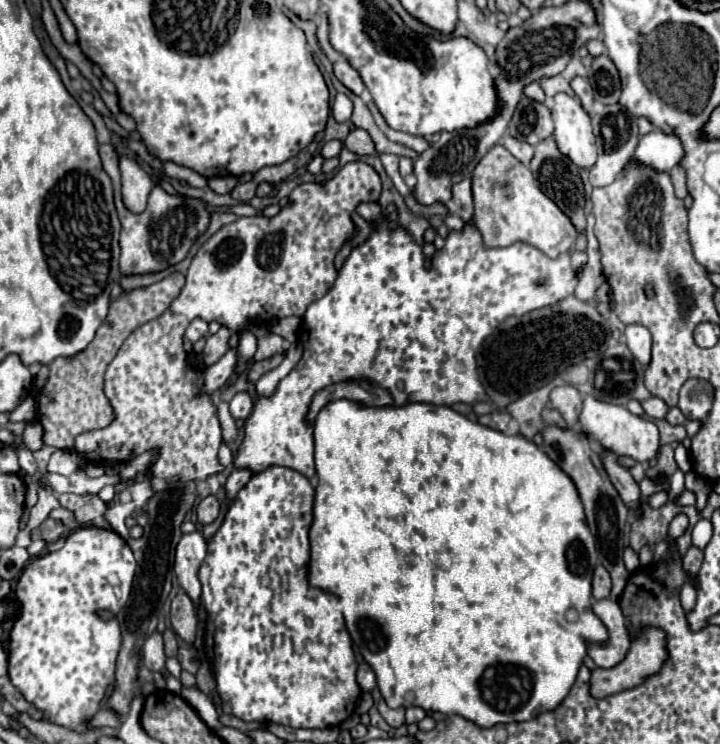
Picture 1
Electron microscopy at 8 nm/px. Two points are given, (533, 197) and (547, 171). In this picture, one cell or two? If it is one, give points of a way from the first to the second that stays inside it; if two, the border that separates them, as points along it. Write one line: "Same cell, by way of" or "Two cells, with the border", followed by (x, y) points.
Two cells, with the border (530, 165), (538, 187), (547, 198), (555, 202), (568, 216), (568, 219), (575, 226), (578, 235)

